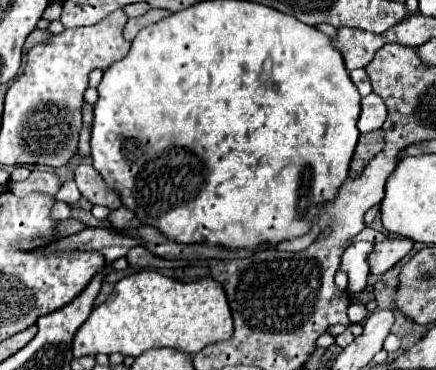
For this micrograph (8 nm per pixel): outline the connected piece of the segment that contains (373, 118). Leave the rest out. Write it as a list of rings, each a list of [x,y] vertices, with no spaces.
[[[370,93],[368,97],[362,99],[358,129],[360,129],[360,133],[370,133],[370,131],[382,129],[384,121],[386,121],[386,105],[378,95]]]

